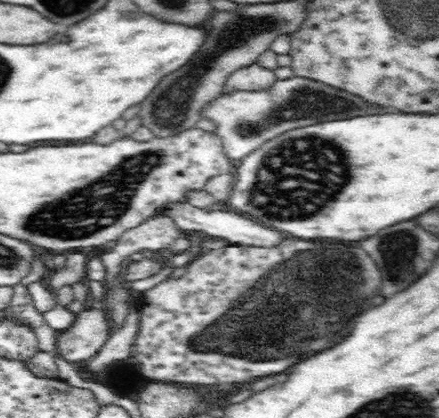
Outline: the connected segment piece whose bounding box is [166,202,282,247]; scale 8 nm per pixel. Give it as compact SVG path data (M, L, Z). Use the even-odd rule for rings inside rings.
M184 202L182 204L170 205L166 214L172 217L181 230L191 237L195 232L201 232L202 235L208 237L227 240L232 245L260 247L276 246L282 240L282 234L278 230L260 226L254 220L248 220L248 218L244 218L240 214L234 214L234 212L220 212L218 209L201 209L193 204Z

